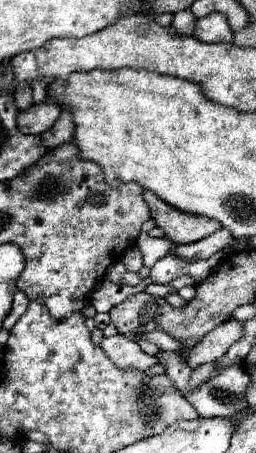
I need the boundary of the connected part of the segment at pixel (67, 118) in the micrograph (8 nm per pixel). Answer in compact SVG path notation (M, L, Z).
M62 110L62 116L48 132L42 134L42 140L44 140L44 144L50 144L50 148L60 146L64 142L70 142L70 138L74 136L74 128L76 128L74 116L68 110Z

